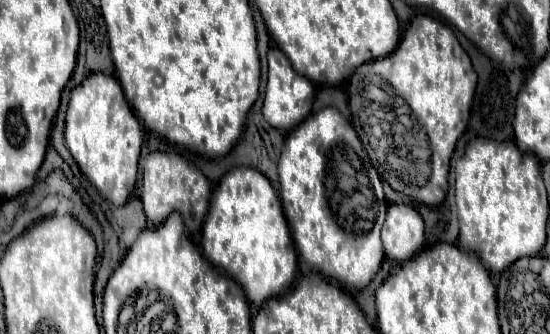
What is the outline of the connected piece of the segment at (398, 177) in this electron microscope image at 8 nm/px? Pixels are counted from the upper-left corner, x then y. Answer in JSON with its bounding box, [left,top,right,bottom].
[349,16,477,206]

